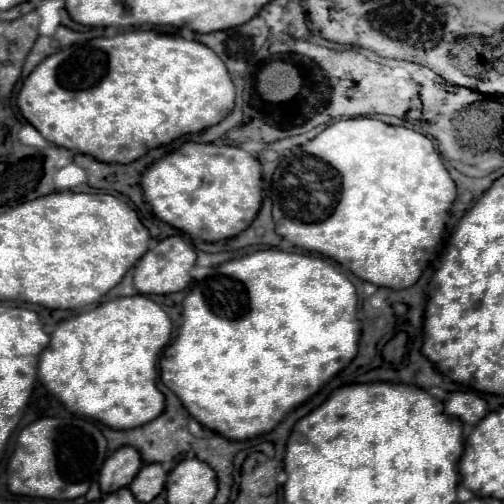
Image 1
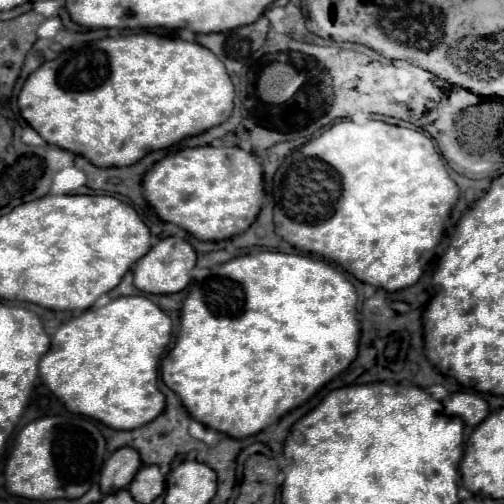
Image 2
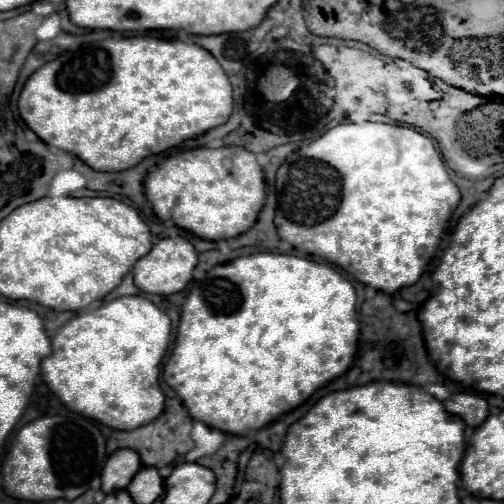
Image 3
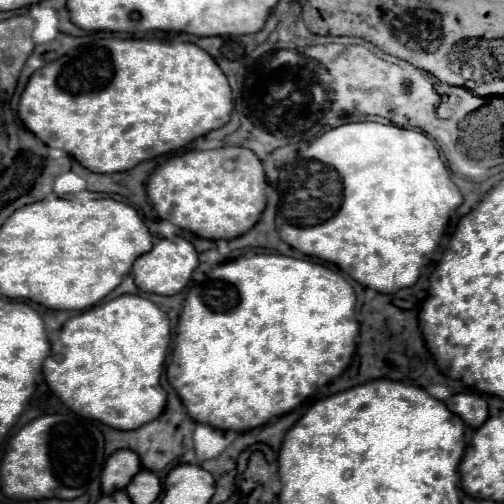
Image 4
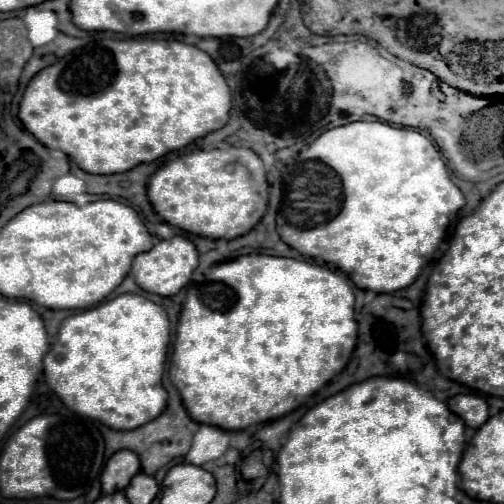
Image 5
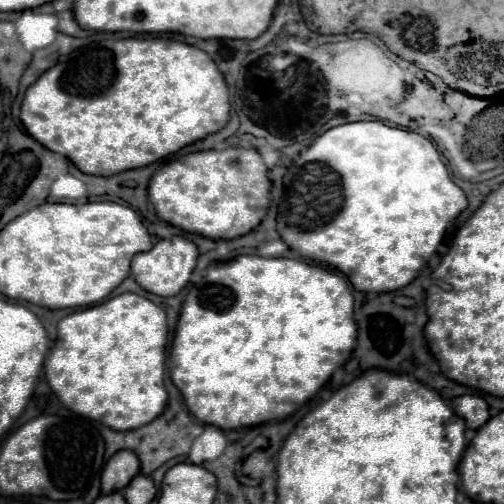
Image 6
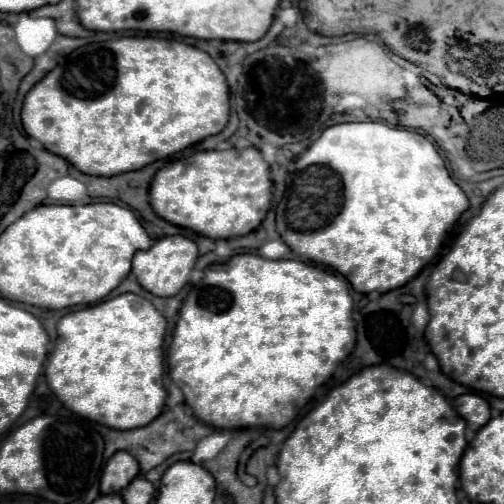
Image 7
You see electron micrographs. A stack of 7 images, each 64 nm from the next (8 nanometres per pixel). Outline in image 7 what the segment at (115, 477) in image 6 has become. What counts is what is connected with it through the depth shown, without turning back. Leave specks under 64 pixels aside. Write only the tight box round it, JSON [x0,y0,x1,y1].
[100,452,140,494]

